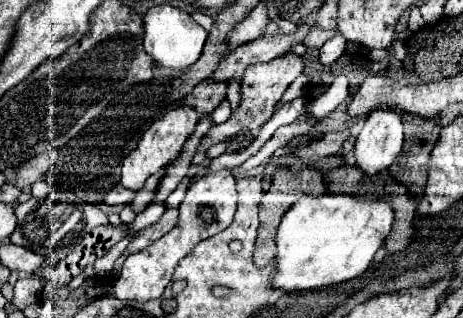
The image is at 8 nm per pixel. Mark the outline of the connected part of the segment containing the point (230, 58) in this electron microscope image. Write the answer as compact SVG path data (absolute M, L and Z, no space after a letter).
M298 26L296 34L274 34L274 36L262 36L254 42L242 44L236 50L230 50L218 64L216 70L208 80L216 82L234 82L242 78L244 70L258 62L270 62L276 56L288 52L294 44L300 44L302 38L310 32L310 26Z

